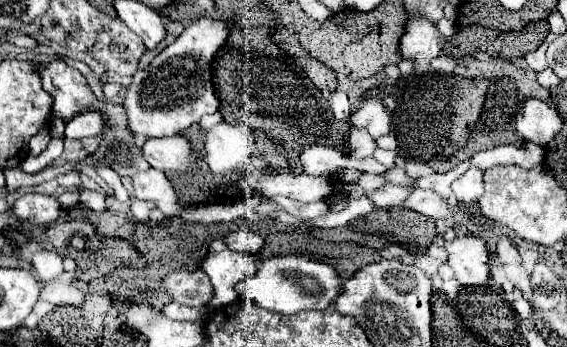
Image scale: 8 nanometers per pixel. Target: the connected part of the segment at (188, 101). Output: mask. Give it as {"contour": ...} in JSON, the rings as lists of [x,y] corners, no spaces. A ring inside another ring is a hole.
{"contour":[[[203,17],[191,23],[175,43],[167,45],[149,65],[149,69],[141,69],[135,73],[133,83],[127,91],[127,99],[123,103],[129,119],[129,129],[135,135],[145,137],[169,137],[189,129],[193,123],[207,113],[215,113],[219,108],[219,100],[215,95],[212,82],[211,64],[214,54],[225,45],[229,37],[229,29],[225,21],[215,21]],[[163,67],[171,67],[171,75],[159,77]],[[195,81],[202,82],[200,95],[195,97]]]}

